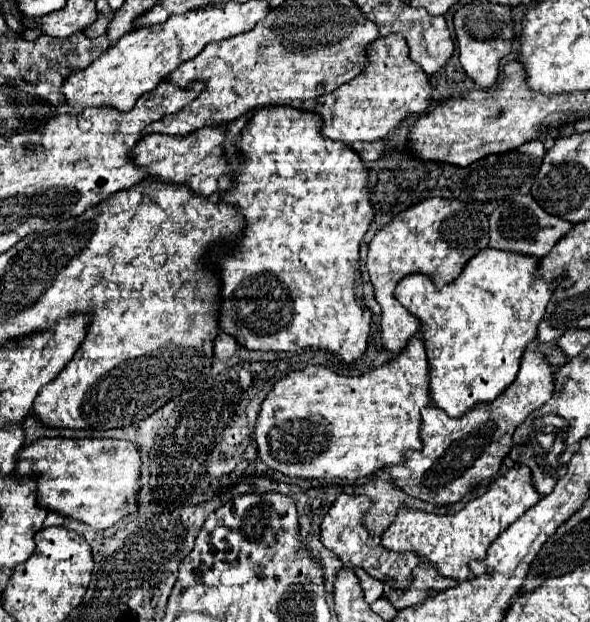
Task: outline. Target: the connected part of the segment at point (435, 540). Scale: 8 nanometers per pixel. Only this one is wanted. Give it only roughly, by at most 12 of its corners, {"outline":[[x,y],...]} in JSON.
{"outline":[[527,465],[459,513],[401,505],[381,535],[445,577],[471,579],[503,533],[539,501]]}

